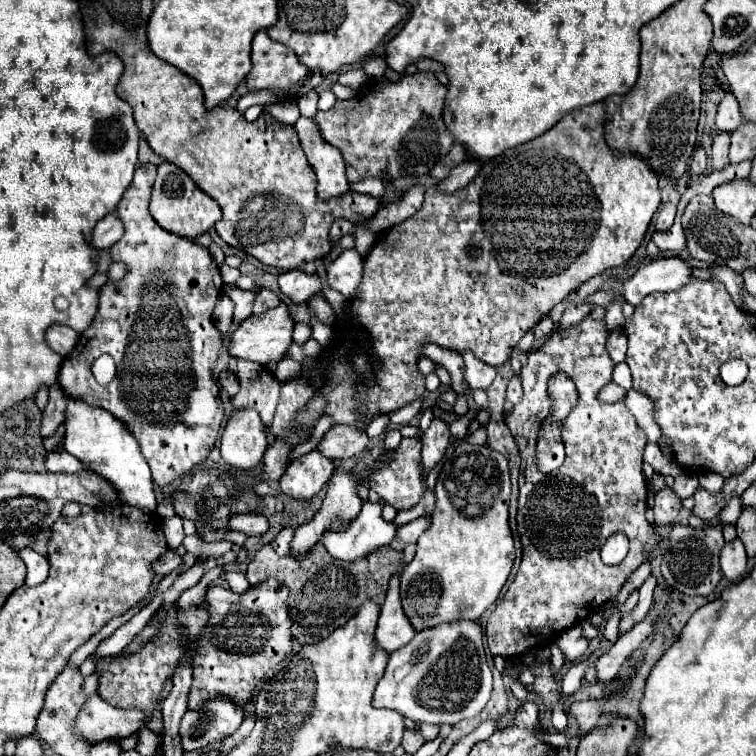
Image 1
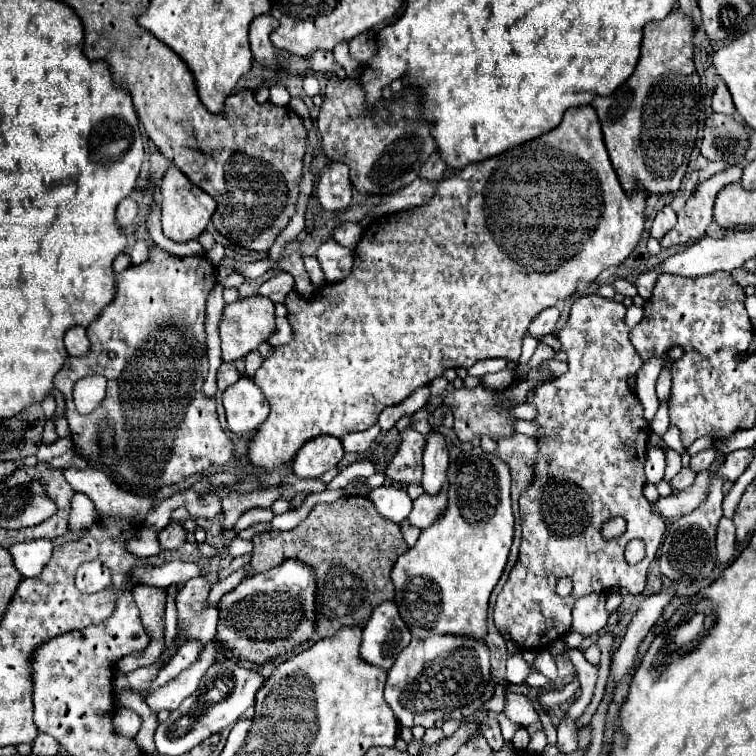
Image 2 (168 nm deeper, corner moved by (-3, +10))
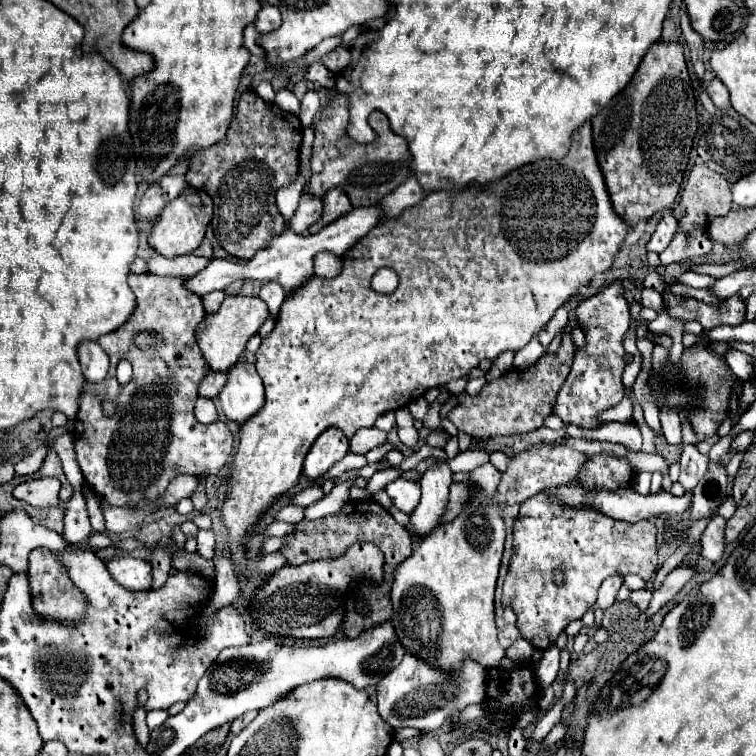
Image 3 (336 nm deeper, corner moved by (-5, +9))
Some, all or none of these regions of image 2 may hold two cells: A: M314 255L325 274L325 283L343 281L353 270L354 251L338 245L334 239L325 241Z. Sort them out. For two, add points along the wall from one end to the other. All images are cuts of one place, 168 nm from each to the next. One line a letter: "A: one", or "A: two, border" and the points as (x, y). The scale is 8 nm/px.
A: one

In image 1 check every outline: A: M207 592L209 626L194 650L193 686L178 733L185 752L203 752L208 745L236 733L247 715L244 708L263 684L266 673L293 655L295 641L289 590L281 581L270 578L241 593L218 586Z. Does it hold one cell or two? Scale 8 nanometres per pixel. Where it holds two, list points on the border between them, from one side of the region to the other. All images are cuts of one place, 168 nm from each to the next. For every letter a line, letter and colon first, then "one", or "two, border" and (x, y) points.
A: two, border (243, 708), (227, 695), (216, 695), (208, 699), (201, 706), (188, 710)

